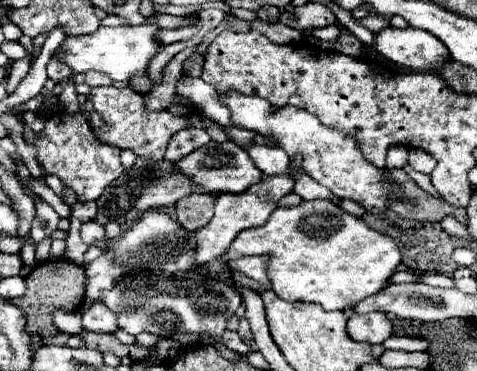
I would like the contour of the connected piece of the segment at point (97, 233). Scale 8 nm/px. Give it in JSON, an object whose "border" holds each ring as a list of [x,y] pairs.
{"border":[[[93,220],[81,226],[81,240],[83,240],[87,246],[93,246],[93,244],[97,244],[99,240],[105,240],[105,242],[109,242],[109,238],[107,238],[107,232],[105,232],[105,226],[101,226],[101,224],[93,222]]]}

